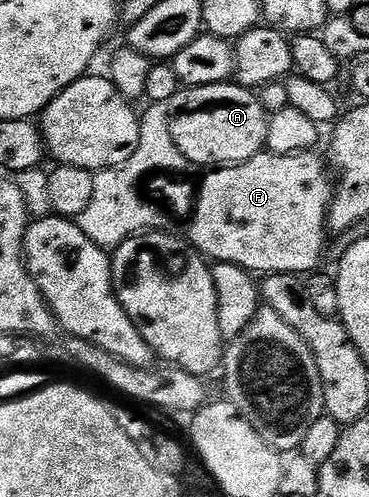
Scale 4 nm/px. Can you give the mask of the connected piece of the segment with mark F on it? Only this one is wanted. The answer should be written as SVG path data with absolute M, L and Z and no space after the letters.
M263 152L236 166L214 168L203 177L198 222L191 222L188 241L199 254L214 262L227 262L258 276L268 274L309 275L317 271L326 250L330 201L334 198L328 162L318 152L271 154Z

